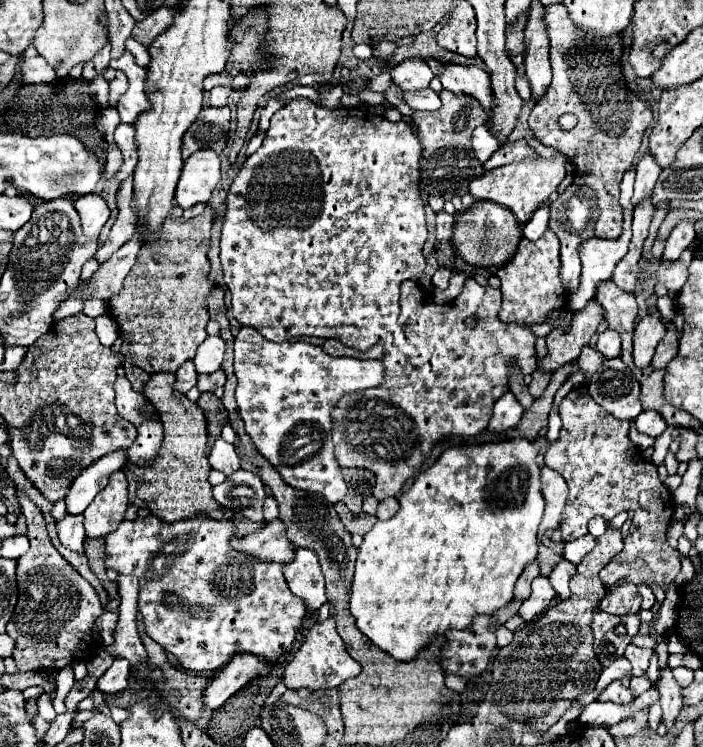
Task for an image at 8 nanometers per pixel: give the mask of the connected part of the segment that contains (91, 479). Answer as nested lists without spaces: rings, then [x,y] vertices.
[[[114,451],[98,461],[94,461],[94,465],[90,465],[90,469],[84,469],[76,481],[70,483],[70,491],[66,493],[64,501],[66,503],[66,511],[68,515],[80,515],[86,511],[86,507],[92,503],[92,499],[98,495],[100,489],[106,487],[108,477],[122,469],[126,461],[126,451]]]

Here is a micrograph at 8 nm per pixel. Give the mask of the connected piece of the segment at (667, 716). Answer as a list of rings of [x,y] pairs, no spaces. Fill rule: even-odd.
[[[666,667],[660,671],[660,681],[658,681],[658,691],[660,691],[660,705],[664,711],[664,719],[662,723],[666,725],[668,731],[672,731],[678,713],[682,709],[682,699],[680,699],[680,685],[676,683],[672,671]]]

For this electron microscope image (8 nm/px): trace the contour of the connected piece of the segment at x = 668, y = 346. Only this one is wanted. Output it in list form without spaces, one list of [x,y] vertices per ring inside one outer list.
[[[668,321],[666,337],[656,347],[656,355],[652,359],[652,365],[654,367],[664,367],[664,365],[668,365],[676,357],[676,353],[678,353],[678,331],[676,331],[674,323]]]

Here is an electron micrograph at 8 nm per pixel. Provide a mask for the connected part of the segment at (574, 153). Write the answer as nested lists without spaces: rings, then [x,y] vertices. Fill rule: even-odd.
[[[564,3],[548,5],[544,21],[550,39],[554,77],[548,93],[530,113],[530,129],[544,146],[556,147],[568,155],[576,171],[576,185],[588,185],[596,191],[600,207],[596,237],[618,239],[622,235],[622,207],[618,203],[620,181],[640,149],[644,131],[652,125],[652,109],[646,101],[634,95],[624,81],[620,69],[620,57],[624,53],[620,33],[614,37],[582,33],[578,25],[570,21]],[[566,111],[578,117],[578,125],[572,131],[562,131],[558,127],[558,117]]]

